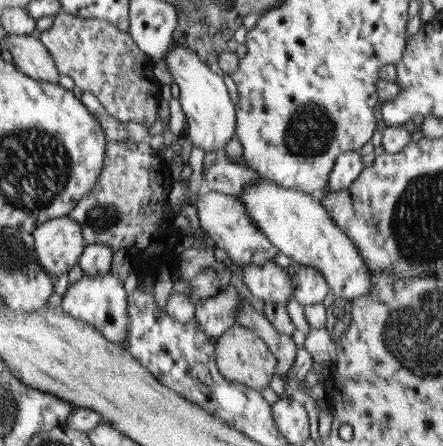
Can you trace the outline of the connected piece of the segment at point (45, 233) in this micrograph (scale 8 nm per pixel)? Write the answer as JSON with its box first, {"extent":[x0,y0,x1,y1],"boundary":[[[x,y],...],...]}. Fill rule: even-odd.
{"extent":[31,216,87,278],"boundary":[[[67,216],[50,219],[31,233],[37,261],[53,278],[78,264],[87,247],[78,221]]]}

